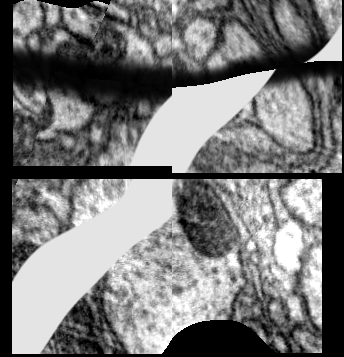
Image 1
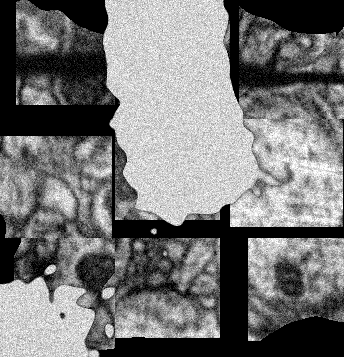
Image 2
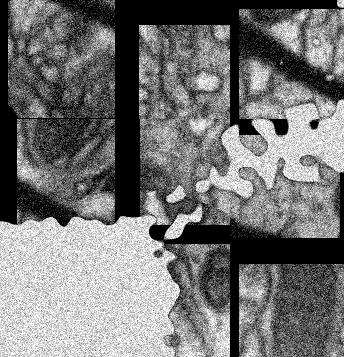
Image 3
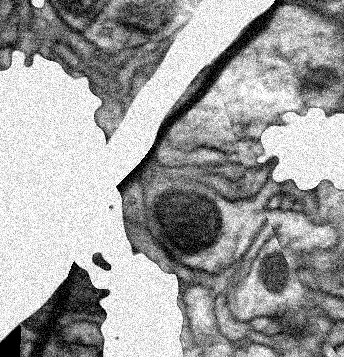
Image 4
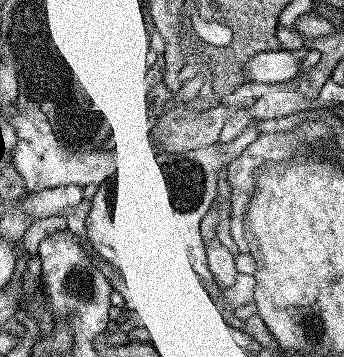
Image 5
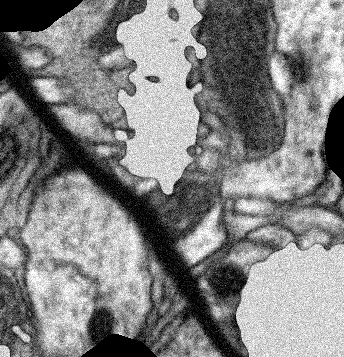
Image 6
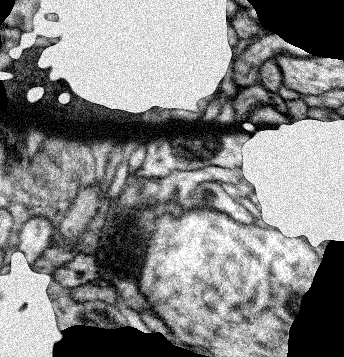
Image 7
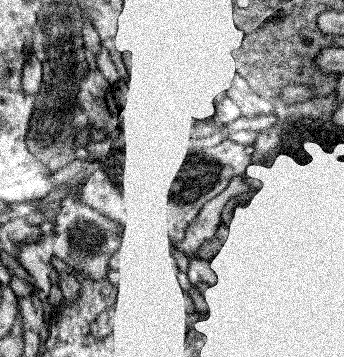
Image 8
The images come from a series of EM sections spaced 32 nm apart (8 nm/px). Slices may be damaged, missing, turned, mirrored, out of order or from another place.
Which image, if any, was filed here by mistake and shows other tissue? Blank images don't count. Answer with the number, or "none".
1

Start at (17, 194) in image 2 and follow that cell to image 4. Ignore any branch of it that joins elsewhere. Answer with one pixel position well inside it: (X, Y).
(203, 356)

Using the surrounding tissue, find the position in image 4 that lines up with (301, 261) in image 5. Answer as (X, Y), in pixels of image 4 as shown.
(256, 80)

